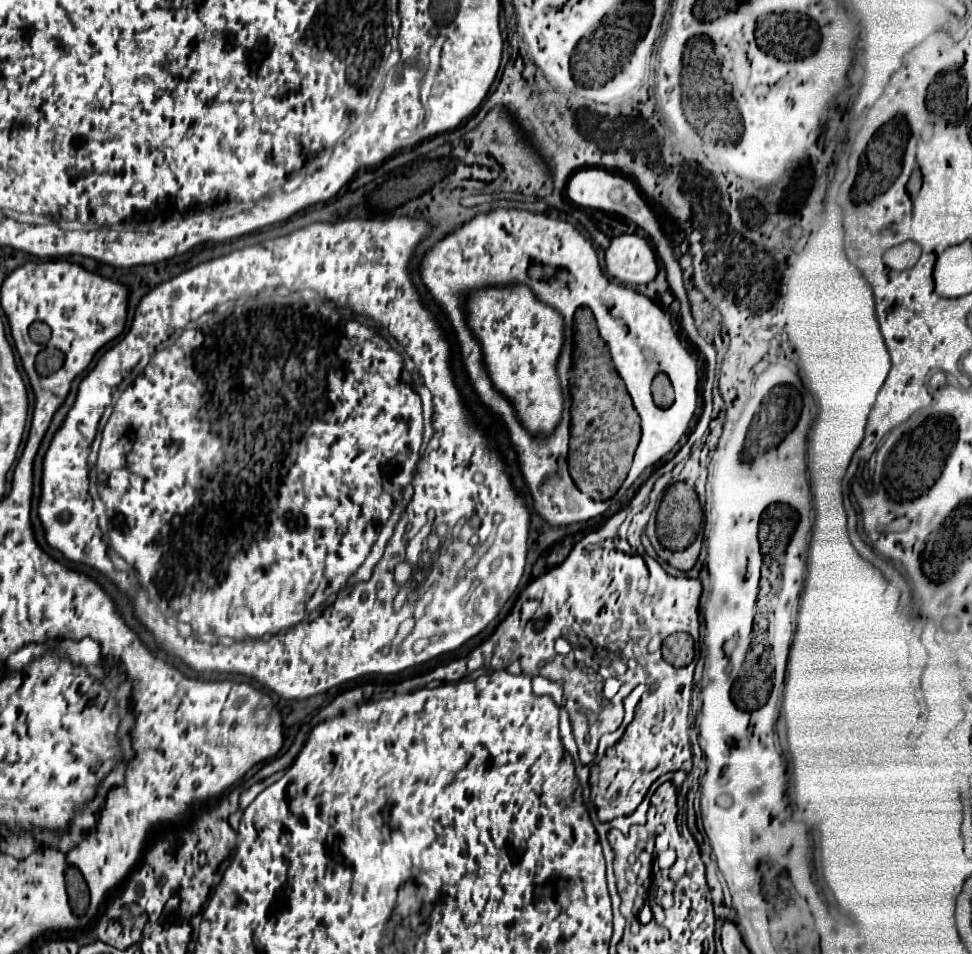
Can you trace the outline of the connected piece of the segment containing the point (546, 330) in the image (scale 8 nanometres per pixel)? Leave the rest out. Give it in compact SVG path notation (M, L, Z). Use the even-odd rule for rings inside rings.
M493 286L493 290L477 290L477 294L469 294L465 300L465 314L469 330L473 330L475 338L481 342L483 364L495 390L511 402L521 426L531 436L549 438L563 414L563 390L557 378L557 362L561 346L565 344L565 322L561 314L551 306L537 302L527 286Z

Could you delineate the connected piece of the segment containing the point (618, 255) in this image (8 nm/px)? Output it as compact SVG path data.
M638 234L617 236L605 252L607 274L625 286L649 284L657 278L657 256L653 246Z

